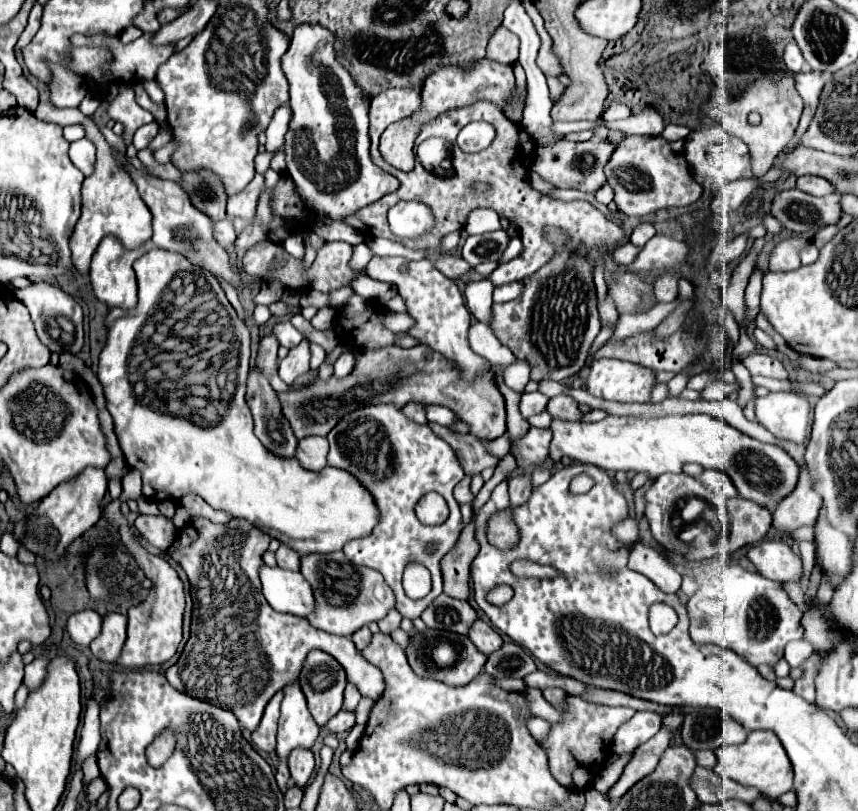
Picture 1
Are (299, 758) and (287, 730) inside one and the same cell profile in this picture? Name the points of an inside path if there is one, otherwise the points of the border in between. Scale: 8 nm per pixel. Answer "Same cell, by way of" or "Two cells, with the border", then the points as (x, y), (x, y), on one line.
Two cells, with the border (291, 778), (290, 769), (288, 765), (290, 753), (294, 751), (294, 749), (299, 748), (310, 750)

